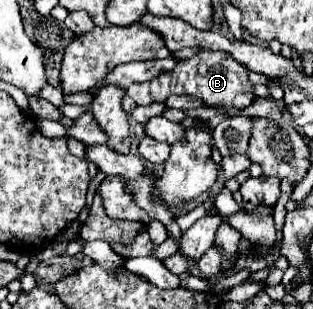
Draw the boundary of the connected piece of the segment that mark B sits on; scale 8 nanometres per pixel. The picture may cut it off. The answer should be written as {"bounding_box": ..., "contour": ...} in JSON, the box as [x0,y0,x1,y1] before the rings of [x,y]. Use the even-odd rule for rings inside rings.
{"bounding_box":[127,51,253,107],"contour":[[[199,51],[191,59],[179,61],[177,67],[169,73],[159,75],[157,79],[145,81],[145,83],[135,83],[127,87],[127,95],[137,103],[137,105],[151,105],[155,101],[165,101],[169,95],[195,95],[203,99],[205,105],[209,107],[247,107],[253,103],[253,83],[249,81],[249,69],[241,67],[241,63],[233,63],[225,51]]]}

